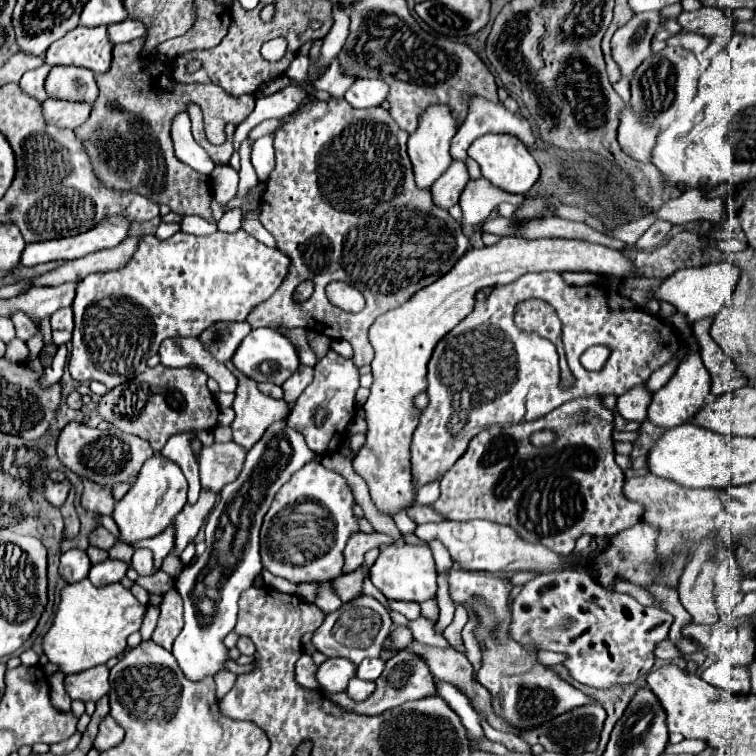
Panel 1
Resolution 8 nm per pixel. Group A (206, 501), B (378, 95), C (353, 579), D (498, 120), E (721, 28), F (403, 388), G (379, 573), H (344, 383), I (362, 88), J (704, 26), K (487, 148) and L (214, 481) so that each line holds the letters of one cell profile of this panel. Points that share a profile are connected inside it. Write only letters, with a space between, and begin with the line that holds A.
A
B I
C
D
E J
F
G
H
K
L

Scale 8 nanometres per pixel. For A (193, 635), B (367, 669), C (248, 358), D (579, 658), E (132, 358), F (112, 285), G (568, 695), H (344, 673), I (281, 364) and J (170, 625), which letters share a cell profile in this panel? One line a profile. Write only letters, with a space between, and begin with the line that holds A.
A
B
C I
D
E F
G
H
J

